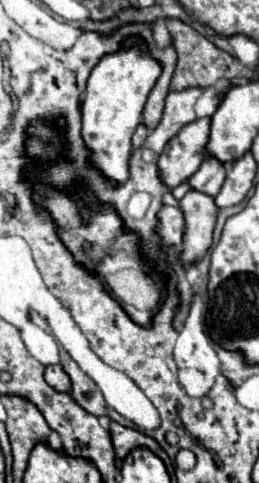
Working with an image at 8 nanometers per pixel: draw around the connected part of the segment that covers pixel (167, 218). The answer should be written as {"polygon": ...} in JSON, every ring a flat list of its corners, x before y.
{"polygon":[[163,206,161,210,161,236,167,246,181,246,185,234,185,218,179,206]]}

